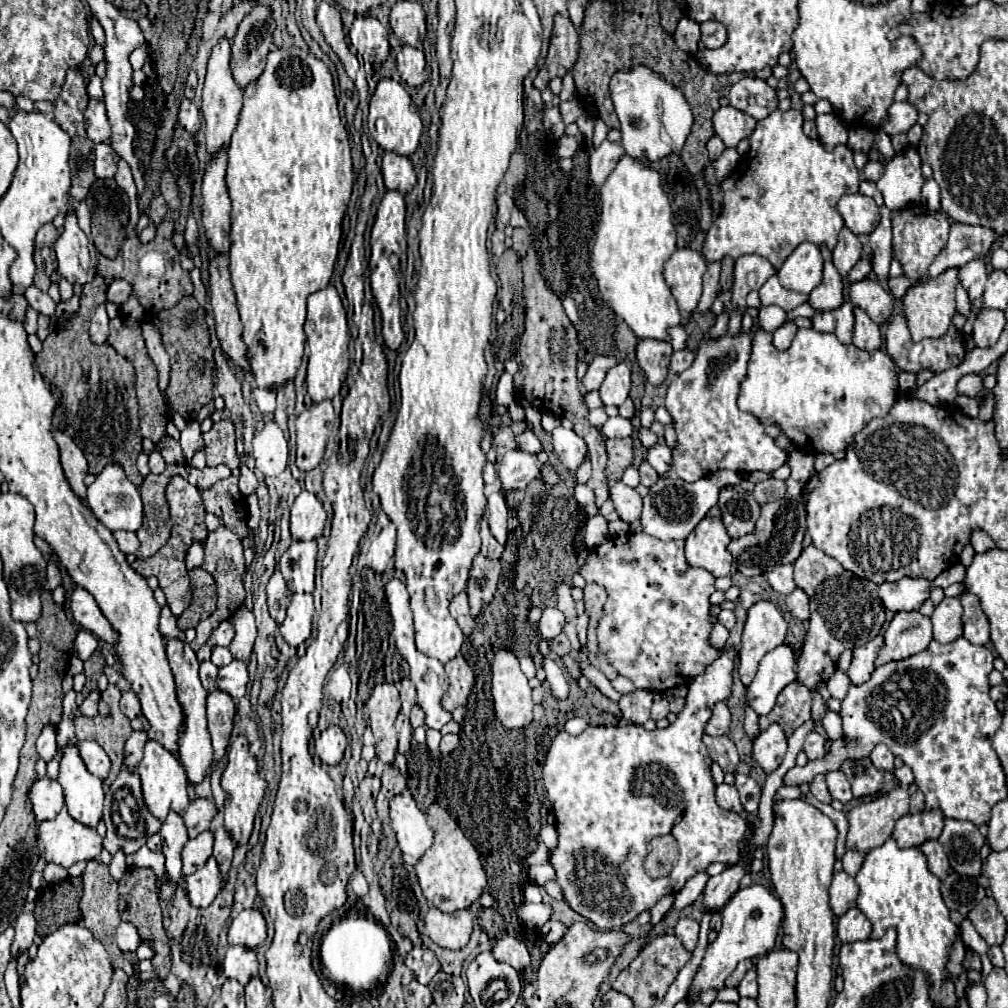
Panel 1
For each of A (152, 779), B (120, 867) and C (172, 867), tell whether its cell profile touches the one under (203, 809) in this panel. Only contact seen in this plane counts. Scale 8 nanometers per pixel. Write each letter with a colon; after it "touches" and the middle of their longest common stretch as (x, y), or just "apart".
A: touches (187, 806)
B: apart
C: touches (185, 826)

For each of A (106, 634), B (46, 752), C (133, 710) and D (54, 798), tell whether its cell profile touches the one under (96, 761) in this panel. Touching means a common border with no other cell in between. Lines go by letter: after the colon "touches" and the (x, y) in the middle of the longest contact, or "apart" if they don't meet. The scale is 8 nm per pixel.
A: apart
B: apart
C: apart
D: apart

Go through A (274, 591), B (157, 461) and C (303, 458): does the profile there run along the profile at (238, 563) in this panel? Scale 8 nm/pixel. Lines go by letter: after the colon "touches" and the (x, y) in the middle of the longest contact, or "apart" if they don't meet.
A: apart
B: apart
C: apart

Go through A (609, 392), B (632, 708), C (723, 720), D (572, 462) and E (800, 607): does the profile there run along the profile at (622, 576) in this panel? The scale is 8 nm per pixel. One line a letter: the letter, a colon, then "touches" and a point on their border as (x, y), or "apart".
A: apart
B: touches (644, 689)
C: apart
D: apart
E: apart

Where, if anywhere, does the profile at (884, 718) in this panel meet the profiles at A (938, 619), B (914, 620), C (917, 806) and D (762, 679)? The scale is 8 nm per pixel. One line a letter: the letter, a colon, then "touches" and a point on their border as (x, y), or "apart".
A: touches (947, 642)
B: touches (907, 656)
C: touches (922, 793)
D: apart

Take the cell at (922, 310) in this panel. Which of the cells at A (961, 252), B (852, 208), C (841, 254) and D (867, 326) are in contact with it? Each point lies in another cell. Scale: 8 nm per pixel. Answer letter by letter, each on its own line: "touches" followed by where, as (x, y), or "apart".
A: touches (940, 273)
B: apart
C: apart
D: apart

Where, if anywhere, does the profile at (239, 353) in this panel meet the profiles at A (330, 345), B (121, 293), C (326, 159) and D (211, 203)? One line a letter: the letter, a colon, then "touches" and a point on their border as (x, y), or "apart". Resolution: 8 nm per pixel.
A: apart
B: apart
C: touches (239, 313)
D: touches (220, 254)

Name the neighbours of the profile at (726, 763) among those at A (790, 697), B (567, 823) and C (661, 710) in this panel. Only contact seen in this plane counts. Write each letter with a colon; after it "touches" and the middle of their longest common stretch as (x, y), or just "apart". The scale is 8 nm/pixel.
A: apart
B: touches (706, 748)
C: apart

